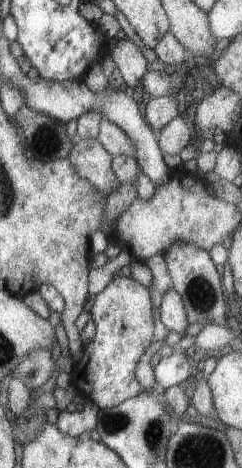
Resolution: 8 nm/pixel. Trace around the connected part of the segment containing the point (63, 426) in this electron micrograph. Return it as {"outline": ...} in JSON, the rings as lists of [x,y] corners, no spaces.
{"outline":[[[87,399],[83,408],[68,413],[63,411],[57,415],[55,426],[59,432],[70,437],[78,437],[83,432],[91,432],[96,428],[98,406]]]}

